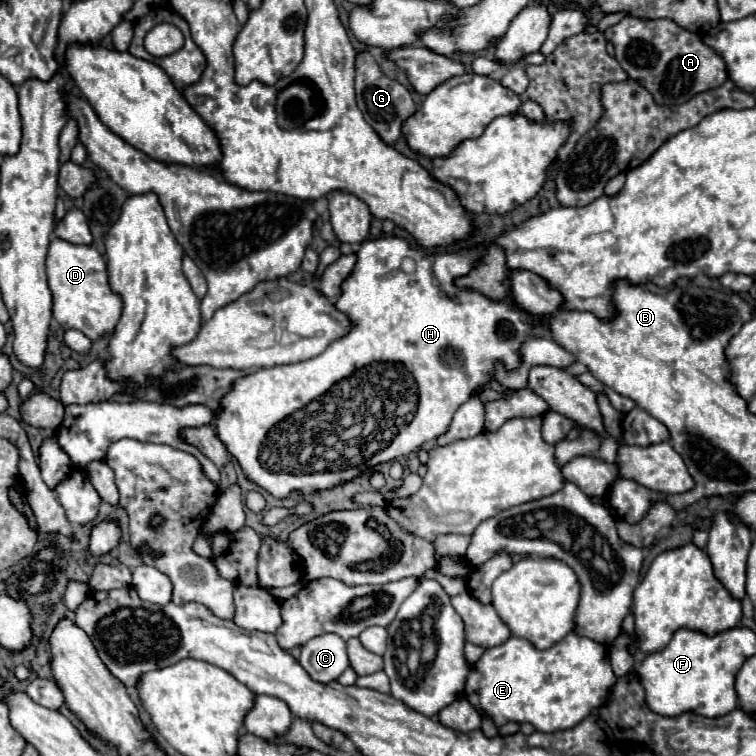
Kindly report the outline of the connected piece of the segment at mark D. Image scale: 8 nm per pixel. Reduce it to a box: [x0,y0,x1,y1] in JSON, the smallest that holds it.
[46,240,122,342]

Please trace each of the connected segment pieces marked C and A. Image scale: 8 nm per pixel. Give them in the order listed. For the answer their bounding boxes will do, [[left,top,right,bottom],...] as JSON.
[[300,634,350,682],[604,16,728,104]]

